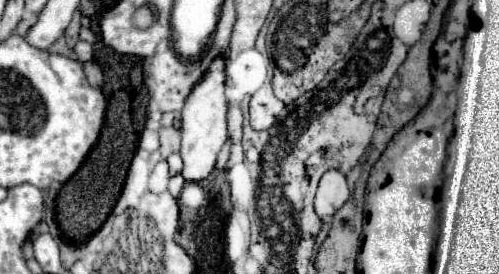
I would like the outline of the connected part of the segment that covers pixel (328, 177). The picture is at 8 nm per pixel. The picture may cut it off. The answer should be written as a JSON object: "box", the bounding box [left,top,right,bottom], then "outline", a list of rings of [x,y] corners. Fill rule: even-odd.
{"box":[315,169,351,219],"outline":[[[329,169],[319,181],[315,195],[315,211],[323,219],[325,215],[335,215],[339,207],[349,199],[351,191],[347,187],[347,179],[339,169]]]}

